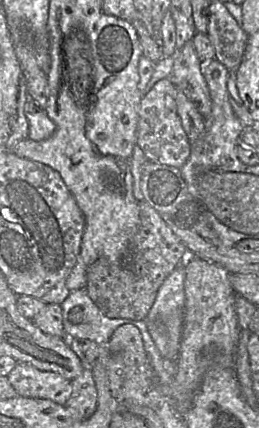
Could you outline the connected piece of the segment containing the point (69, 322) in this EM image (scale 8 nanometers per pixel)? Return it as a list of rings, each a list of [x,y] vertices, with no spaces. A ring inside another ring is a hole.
[[[85,289],[71,291],[60,305],[63,314],[64,335],[69,339],[91,340],[97,344],[106,344],[118,327],[138,321],[106,317]],[[75,306],[81,308],[81,312],[77,316],[75,316],[75,311],[71,310]]]

